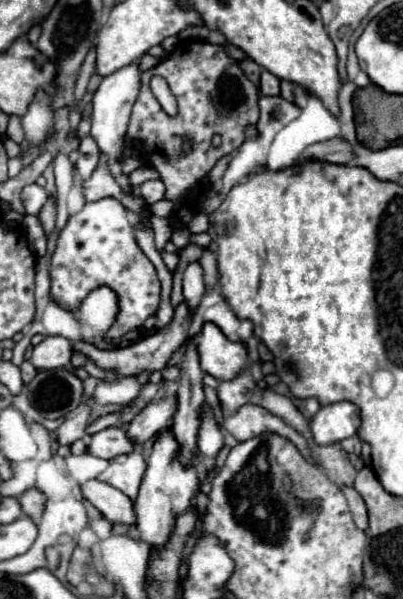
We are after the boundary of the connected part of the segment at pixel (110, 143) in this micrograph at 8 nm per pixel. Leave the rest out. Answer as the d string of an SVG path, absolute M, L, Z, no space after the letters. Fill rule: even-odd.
M129 64L123 66L119 70L115 70L113 74L105 76L93 96L93 116L91 116L91 138L97 142L99 150L107 156L109 166L111 166L111 174L115 176L115 180L125 188L131 190L129 182L127 182L127 174L121 172L121 154L123 154L123 146L125 146L125 132L127 132L127 124L129 124L129 116L131 116L131 108L135 104L135 98L139 96L139 82L141 78L141 70L137 64Z

